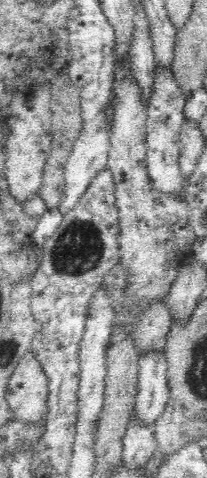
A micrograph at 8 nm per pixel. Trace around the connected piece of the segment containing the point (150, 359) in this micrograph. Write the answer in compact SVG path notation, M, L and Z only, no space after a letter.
M147 351L139 357L139 373L134 413L140 425L154 431L155 421L165 411L170 387L164 351Z

